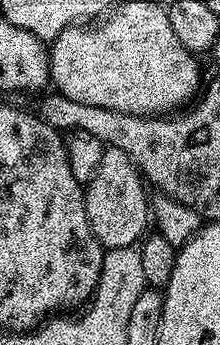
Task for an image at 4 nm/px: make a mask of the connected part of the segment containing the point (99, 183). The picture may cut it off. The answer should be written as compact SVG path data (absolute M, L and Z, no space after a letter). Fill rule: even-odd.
M104 150L101 161L95 166L95 172L83 191L83 208L89 221L89 229L100 248L129 249L142 238L147 221L149 225L149 201L144 188L146 186L142 176L125 153Z

